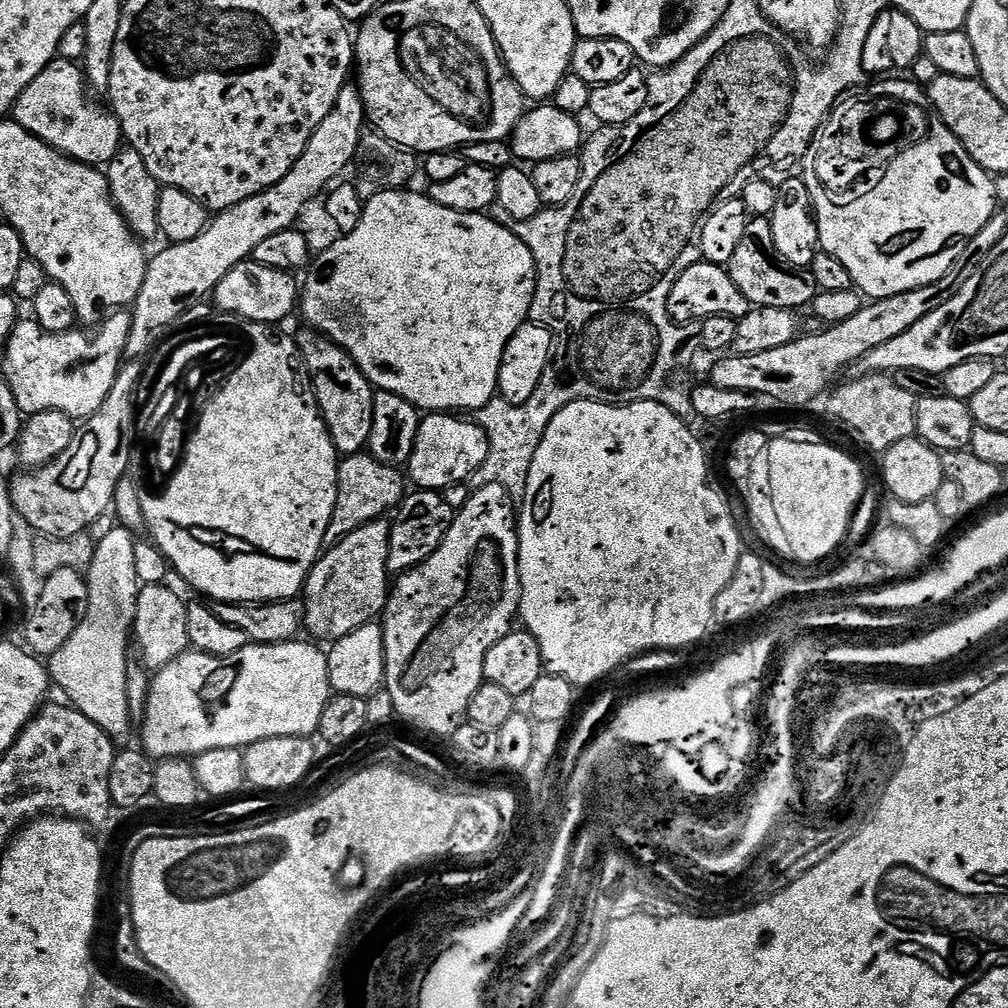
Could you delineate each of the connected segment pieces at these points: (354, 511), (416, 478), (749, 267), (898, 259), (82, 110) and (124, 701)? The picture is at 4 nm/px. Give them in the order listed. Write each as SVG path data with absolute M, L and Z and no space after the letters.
M370 454L343 457L338 474L338 498L334 502L330 526L324 535L325 545L335 544L337 540L350 535L362 524L387 517L404 499L404 484L406 485L406 480L399 467L378 462Z
M447 412L425 415L414 438L414 450L406 465L406 476L420 490L443 490L468 482L475 471L486 462L488 438L476 422Z
M768 218L749 219L746 234L742 234L742 242L738 242L738 250L734 250L734 258L730 258L726 267L734 278L734 286L738 286L738 290L742 290L742 294L746 294L749 302L757 308L807 309L818 291L812 271L794 266L778 254Z
M945 124L936 127L935 131L930 134L930 138L926 138L923 144L915 147L915 151L907 153L906 162L894 166L888 172L888 177L889 179L886 182L882 182L880 188L877 188L877 193L867 195L868 200L856 200L852 204L852 208L832 208L832 204L828 204L828 200L823 200L823 198L814 203L822 251L834 258L838 258L838 262L842 262L842 266L846 266L846 270L850 270L850 278L853 285L869 301L890 298L894 294L906 294L906 290L918 290L922 286L930 286L932 283L938 282L943 275L946 275L951 270L955 260L966 250L967 244L990 222L992 216L998 211L995 179L985 168L978 166L974 162L974 158L970 158L970 154L966 154L962 142L958 142L958 138L954 138L954 134Z
M57 58L48 63L46 70L42 70L26 90L22 90L10 116L18 126L57 148L63 156L83 164L107 166L122 146L120 123L103 103L95 104L91 94L83 67L75 60Z
M116 524L112 531L95 543L96 548L91 564L85 571L87 582L87 612L78 630L70 636L54 655L47 659L46 667L49 679L66 694L65 699L86 718L107 733L113 740L127 736L132 719L129 714L129 698L126 697L126 670L130 656L131 628L137 614L137 594L140 593L140 583L135 569L134 546L136 544L131 529Z

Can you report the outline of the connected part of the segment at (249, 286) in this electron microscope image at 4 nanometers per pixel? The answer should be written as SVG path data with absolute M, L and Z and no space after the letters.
M253 260L239 263L232 271L228 271L222 281L212 291L217 306L232 314L242 316L251 323L269 325L280 324L292 312L295 313L299 303L300 286L295 282L293 273L264 267Z

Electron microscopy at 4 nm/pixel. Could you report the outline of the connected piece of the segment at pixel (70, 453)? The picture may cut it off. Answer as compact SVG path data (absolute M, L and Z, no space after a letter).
M137 359L129 360L124 367L121 367L106 402L102 402L98 411L77 427L76 437L70 442L70 446L66 446L66 450L57 460L45 464L43 468L25 471L23 473L25 476L11 477L10 491L15 515L24 519L34 533L52 539L68 539L78 535L79 532L87 532L90 524L99 515L111 509L114 490L118 490L118 482L129 475L130 452L134 445L132 427L136 424L136 406L132 395L140 384L140 365L141 361Z

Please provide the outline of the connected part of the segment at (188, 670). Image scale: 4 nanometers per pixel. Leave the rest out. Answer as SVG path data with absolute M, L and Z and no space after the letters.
M303 639L281 644L247 644L229 656L211 656L189 650L174 658L152 676L148 705L144 711L144 748L157 761L173 758L195 758L206 750L239 748L241 750L262 738L283 736L311 737L319 733L322 710L333 695L328 677L328 657L323 647L303 644Z

